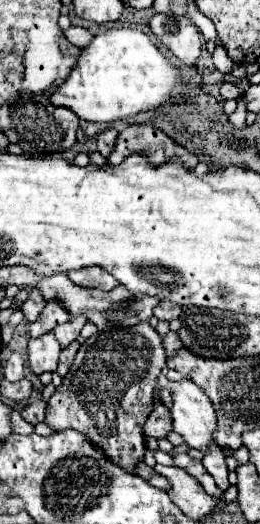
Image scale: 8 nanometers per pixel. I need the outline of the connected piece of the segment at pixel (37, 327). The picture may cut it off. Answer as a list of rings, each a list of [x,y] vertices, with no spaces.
[[[55,297],[55,299],[49,299],[47,305],[45,305],[45,309],[41,311],[39,319],[29,325],[29,335],[31,335],[31,337],[39,337],[39,335],[43,335],[43,333],[49,333],[49,331],[53,331],[57,325],[67,323],[69,319],[71,319],[71,313],[63,307],[63,303],[61,303],[57,297]]]

